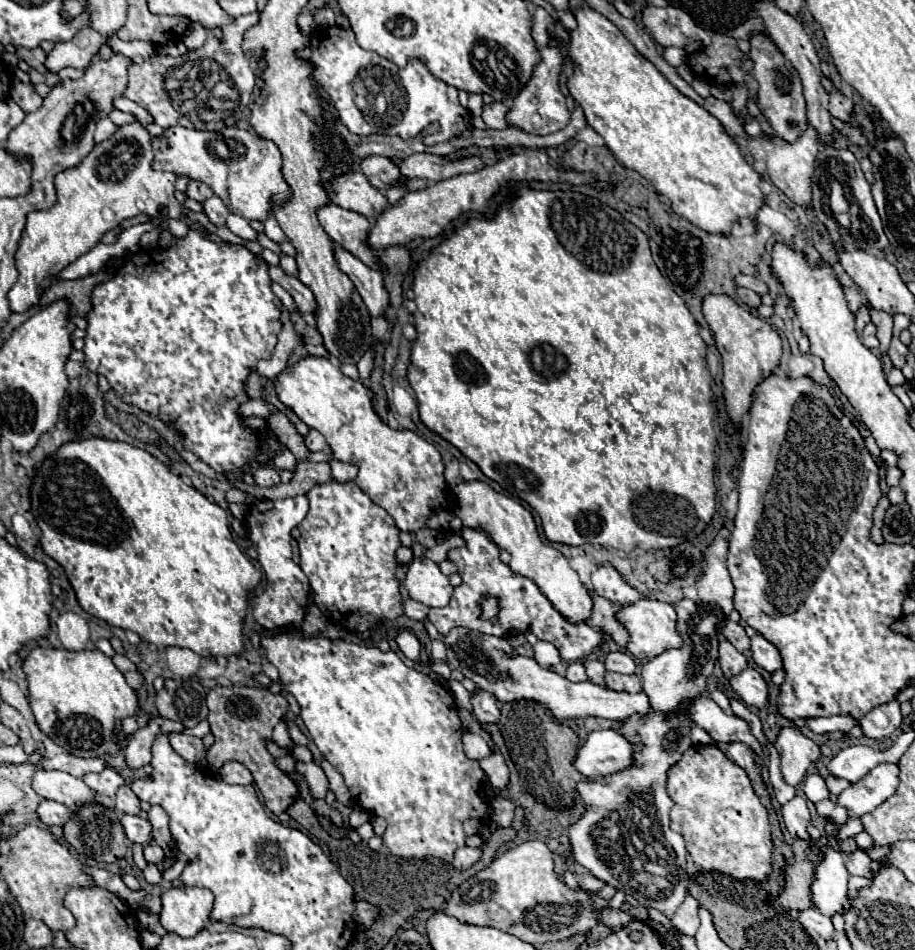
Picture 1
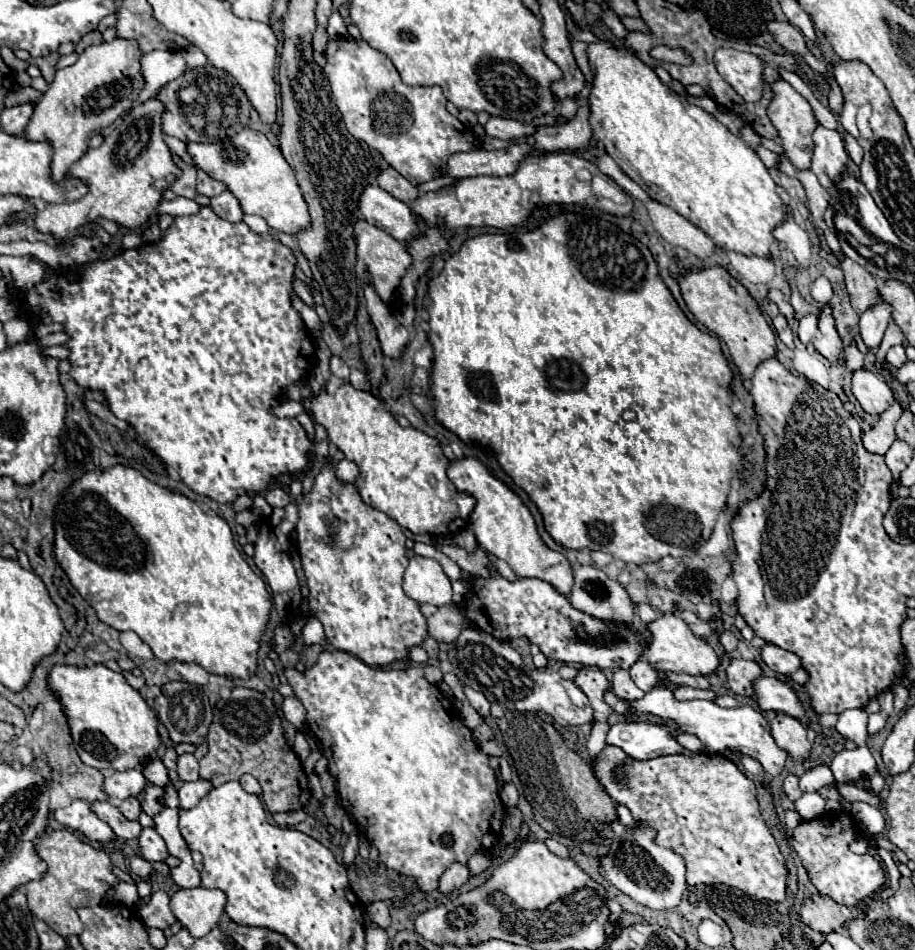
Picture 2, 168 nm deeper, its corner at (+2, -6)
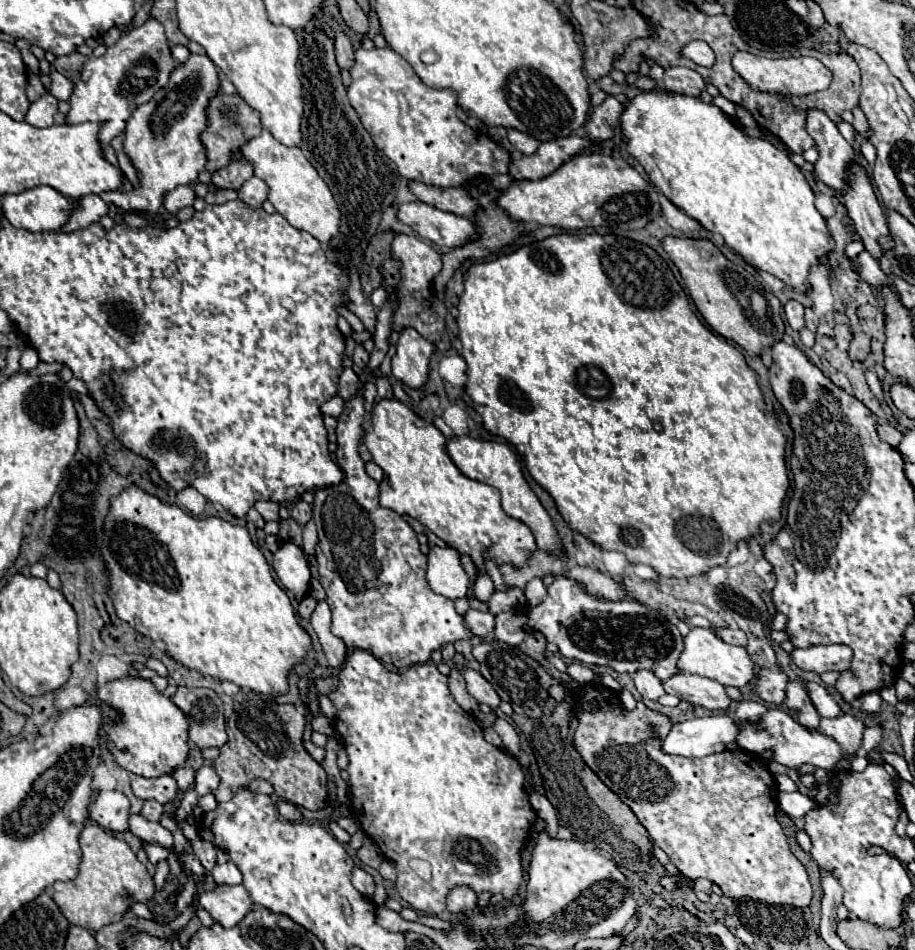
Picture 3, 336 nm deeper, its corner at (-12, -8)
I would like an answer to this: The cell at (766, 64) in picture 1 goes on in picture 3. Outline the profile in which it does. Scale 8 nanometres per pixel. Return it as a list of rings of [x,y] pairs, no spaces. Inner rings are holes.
[[[807,109],[807,133],[813,137],[819,159],[813,163],[815,177],[827,187],[845,189],[845,167],[857,157],[855,149],[843,139],[837,125],[819,109]]]

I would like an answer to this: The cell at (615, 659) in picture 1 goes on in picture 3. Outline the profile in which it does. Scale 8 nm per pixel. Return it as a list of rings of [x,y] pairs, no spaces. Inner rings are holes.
[[[675,673],[663,681],[663,689],[669,695],[677,695],[683,701],[701,705],[705,709],[727,709],[731,699],[725,695],[723,685],[693,673]]]

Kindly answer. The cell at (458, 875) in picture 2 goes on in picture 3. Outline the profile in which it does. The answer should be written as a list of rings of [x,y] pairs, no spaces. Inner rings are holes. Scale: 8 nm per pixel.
[[[457,885],[447,895],[447,911],[451,913],[463,913],[469,909],[475,909],[477,905],[477,893],[469,885]]]

